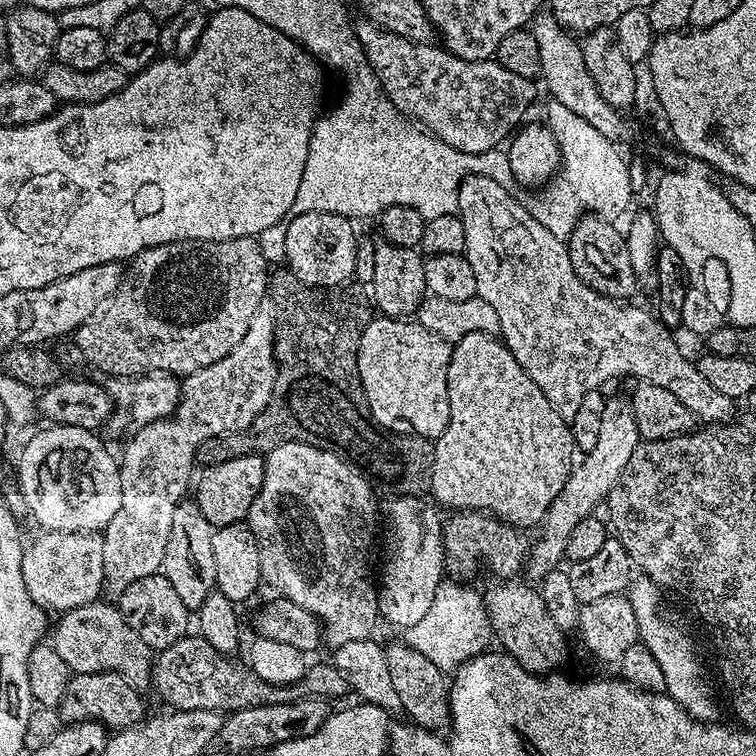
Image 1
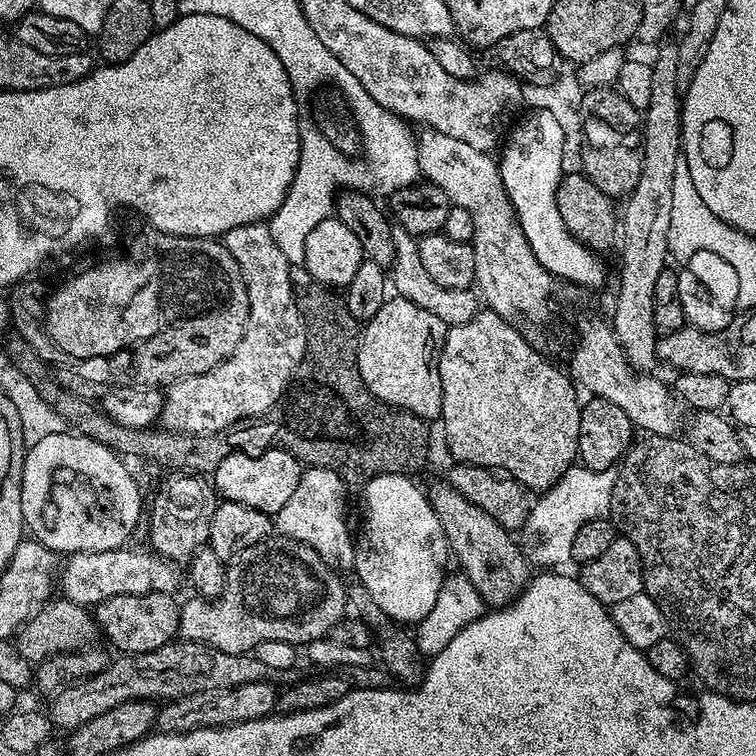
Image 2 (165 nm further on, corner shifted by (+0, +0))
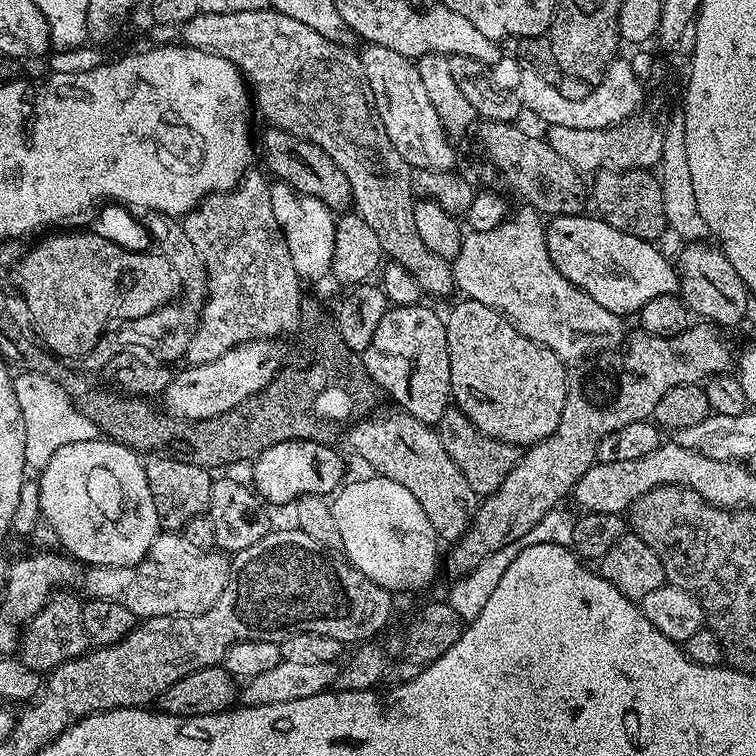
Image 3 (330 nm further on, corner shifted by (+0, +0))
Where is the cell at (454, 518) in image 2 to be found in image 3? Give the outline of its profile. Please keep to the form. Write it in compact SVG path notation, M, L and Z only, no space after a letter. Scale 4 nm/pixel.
M403 410L380 411L373 411L370 418L353 423L347 429L346 440L348 436L353 450L372 467L375 475L385 476L390 478L390 482L406 486L406 490L418 498L418 506L422 506L426 518L430 518L430 526L434 526L441 541L459 540L472 524L478 497L470 482L466 482L462 470L458 470L454 458L446 454L439 431Z

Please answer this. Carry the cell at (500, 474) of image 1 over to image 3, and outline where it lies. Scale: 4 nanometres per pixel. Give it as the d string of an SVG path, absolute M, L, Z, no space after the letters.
M464 298L461 301L461 304L454 305L452 313L447 313L446 316L446 346L450 354L450 382L452 383L451 399L454 401L455 407L459 408L462 414L466 414L466 418L470 418L470 422L474 422L474 426L478 426L478 430L482 430L482 434L507 444L531 446L538 443L539 440L546 439L550 434L554 434L554 430L558 430L558 418L562 418L562 406L566 406L568 376L566 371L564 372L565 361L559 360L553 352L546 350L541 344L536 344L530 338L523 336L498 310L477 300Z

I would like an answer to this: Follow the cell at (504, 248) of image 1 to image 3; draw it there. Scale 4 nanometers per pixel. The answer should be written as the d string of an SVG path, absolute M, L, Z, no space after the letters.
M368 44L361 48L358 55L366 70L366 82L370 82L376 109L382 118L382 126L386 126L390 142L394 142L394 150L398 150L414 170L453 171L457 167L456 148L448 141L450 133L438 118L434 102L430 102L422 74L418 74L415 63L384 46Z

